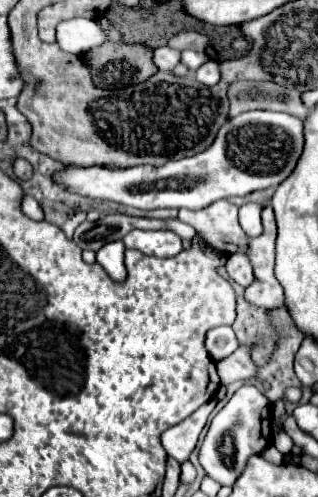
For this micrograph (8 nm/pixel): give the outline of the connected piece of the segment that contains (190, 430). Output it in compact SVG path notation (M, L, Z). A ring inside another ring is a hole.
M195 412L189 418L185 418L181 424L163 432L163 446L165 446L167 454L179 462L185 462L191 456L191 452L195 450L199 434L201 434L209 414L211 412Z

